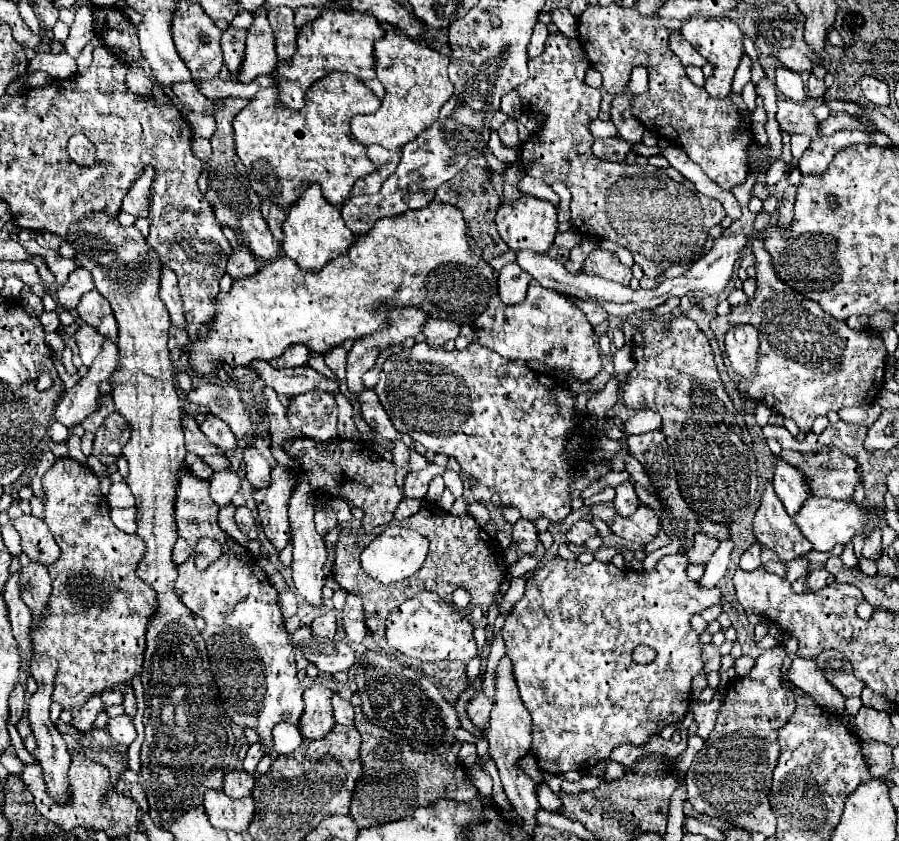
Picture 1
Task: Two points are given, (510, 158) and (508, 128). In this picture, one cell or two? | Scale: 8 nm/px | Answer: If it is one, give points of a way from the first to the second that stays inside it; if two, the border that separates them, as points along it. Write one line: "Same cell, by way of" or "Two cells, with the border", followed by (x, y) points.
Two cells, with the border (497, 131), (498, 136), (500, 137), (500, 140), (502, 141), (502, 144), (504, 146), (507, 146), (508, 148), (518, 147)

